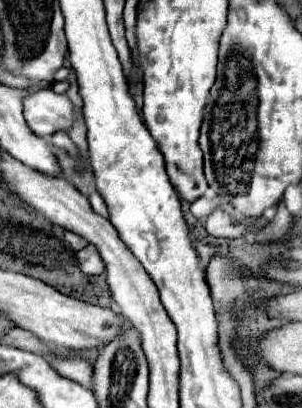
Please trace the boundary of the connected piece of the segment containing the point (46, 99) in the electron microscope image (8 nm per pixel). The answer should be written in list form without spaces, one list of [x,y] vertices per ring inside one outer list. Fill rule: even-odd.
[[[40,89],[28,97],[24,97],[24,117],[32,133],[38,137],[50,137],[56,131],[68,131],[74,123],[74,109],[66,95],[58,95],[52,89]]]

